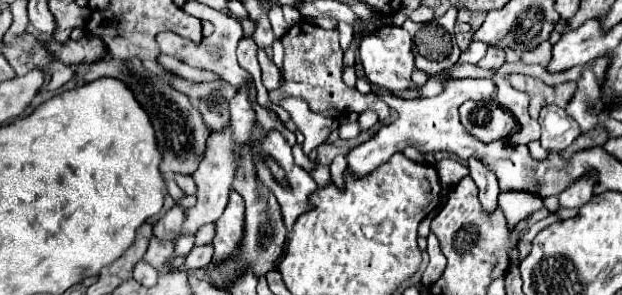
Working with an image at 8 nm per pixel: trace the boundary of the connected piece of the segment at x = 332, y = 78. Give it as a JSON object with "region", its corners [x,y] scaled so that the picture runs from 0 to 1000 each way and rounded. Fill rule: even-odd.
{"region":[[[484,75],[468,88],[452,129],[452,142],[458,169],[458,197],[455,197],[458,275],[452,302],[432,312],[432,332],[441,349],[445,349],[447,336],[471,325],[490,339],[500,380],[516,386],[523,400],[548,400],[568,373],[574,386],[587,373],[600,373],[606,380],[609,407],[625,400],[629,366],[616,339],[609,339],[600,312],[580,319],[574,298],[561,298],[551,278],[551,169],[545,156],[542,102],[519,102],[506,81]]]}

